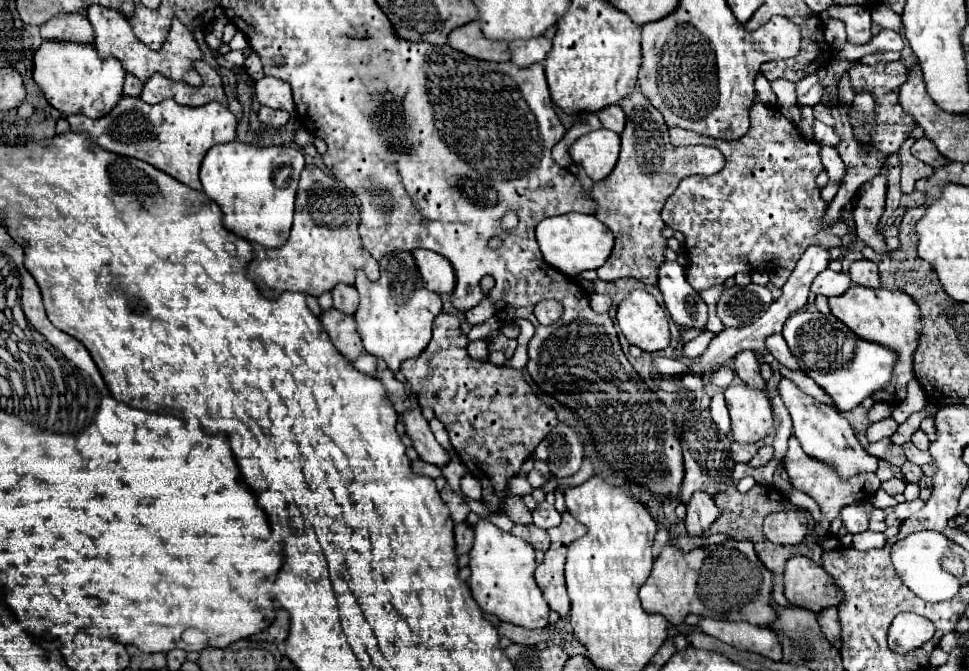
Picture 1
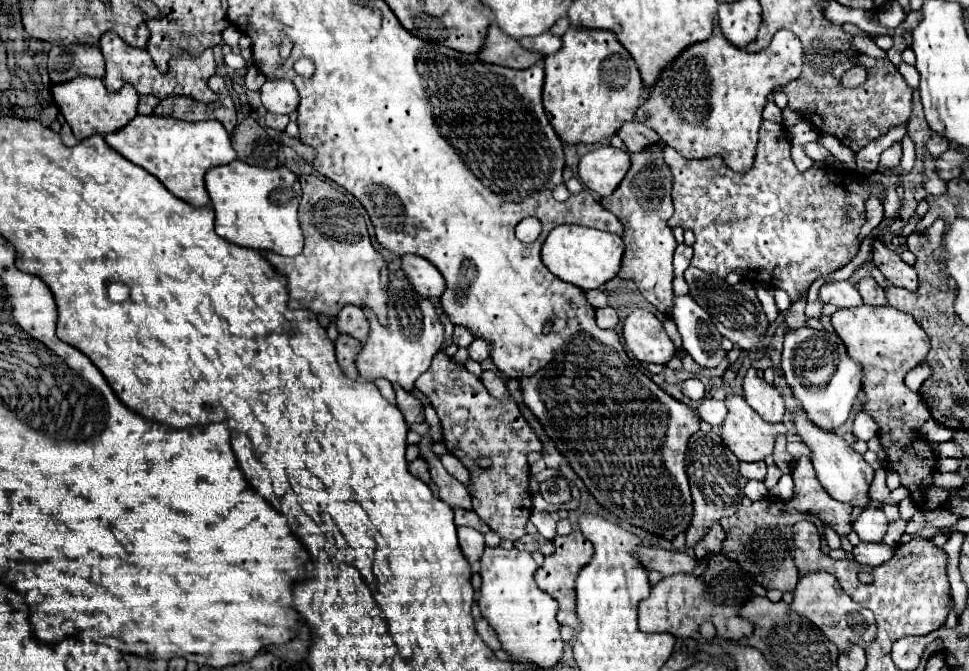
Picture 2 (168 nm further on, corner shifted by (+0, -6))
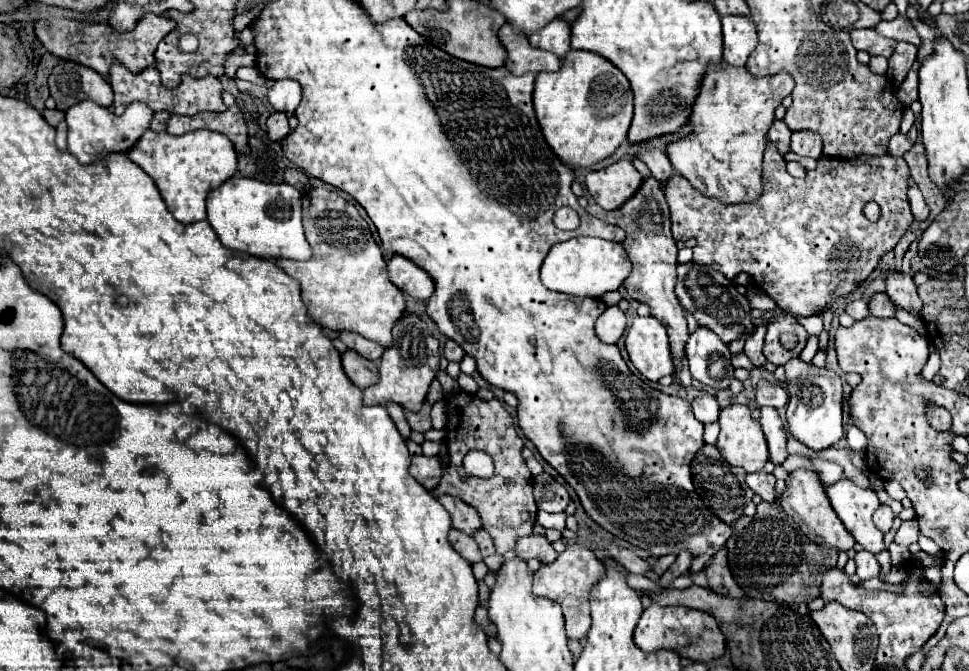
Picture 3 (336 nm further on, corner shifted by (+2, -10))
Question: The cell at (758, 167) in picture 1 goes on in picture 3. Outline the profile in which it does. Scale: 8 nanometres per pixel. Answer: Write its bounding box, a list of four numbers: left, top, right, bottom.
[664,142,914,318]

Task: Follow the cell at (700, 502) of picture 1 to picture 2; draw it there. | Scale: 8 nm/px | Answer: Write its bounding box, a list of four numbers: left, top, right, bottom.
[694,522,724,558]

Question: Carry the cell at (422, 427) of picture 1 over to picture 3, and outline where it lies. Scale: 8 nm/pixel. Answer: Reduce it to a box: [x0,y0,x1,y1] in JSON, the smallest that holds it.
[438,496,482,536]

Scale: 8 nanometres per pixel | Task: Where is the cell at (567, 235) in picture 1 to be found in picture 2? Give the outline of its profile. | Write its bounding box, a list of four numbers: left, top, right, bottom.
[542,224,624,290]

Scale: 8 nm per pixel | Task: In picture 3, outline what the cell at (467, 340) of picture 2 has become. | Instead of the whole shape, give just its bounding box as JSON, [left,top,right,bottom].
[444,340,464,362]

